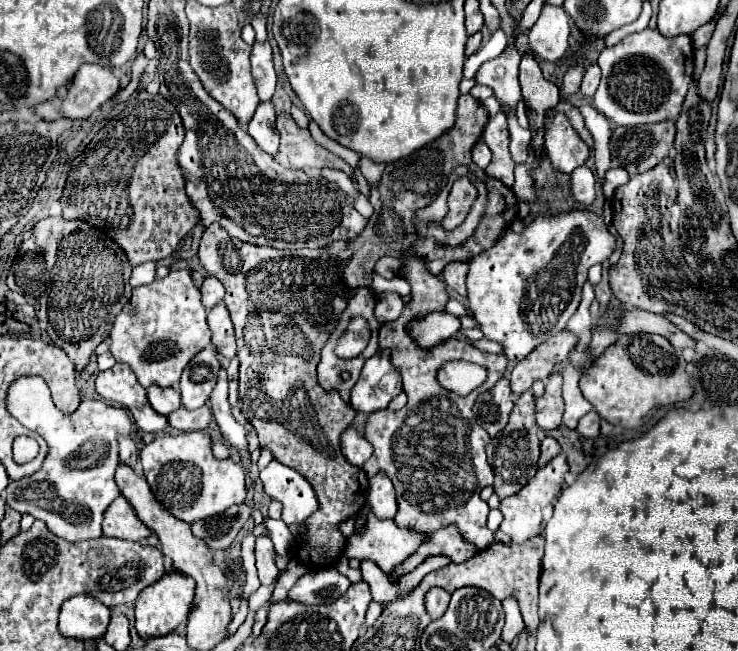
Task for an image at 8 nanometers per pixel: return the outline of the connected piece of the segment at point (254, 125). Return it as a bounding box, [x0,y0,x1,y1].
[249,102,279,156]

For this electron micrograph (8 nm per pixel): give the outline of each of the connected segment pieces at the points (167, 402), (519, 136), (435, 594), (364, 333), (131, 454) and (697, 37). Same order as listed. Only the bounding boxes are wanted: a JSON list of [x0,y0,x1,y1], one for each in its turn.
[[147,386,181,416],[503,108,531,164],[425,588,451,620],[335,316,371,360],[119,438,139,468],[693,22,715,48]]

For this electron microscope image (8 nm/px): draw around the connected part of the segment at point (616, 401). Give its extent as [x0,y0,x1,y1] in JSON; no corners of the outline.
[579,334,693,428]

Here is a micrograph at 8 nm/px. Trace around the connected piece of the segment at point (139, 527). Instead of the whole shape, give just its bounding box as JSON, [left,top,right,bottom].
[103,496,151,542]

